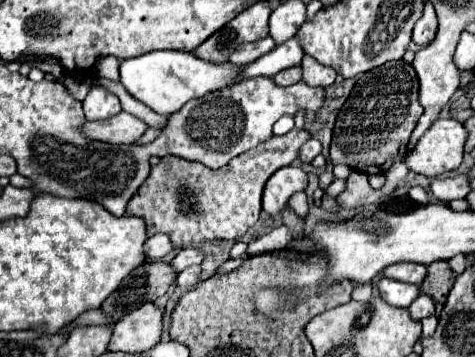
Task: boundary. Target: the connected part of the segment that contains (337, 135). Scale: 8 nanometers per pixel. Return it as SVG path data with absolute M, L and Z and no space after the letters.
M403 59L389 61L363 73L337 115L333 127L331 163L345 163L355 171L377 175L385 173L391 163L405 157L411 131L423 113L423 107L417 101L417 93L419 81L415 69Z

